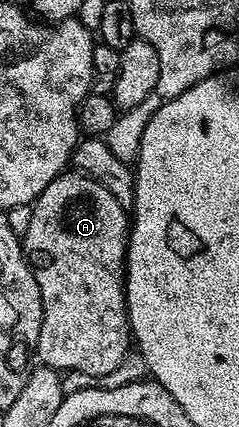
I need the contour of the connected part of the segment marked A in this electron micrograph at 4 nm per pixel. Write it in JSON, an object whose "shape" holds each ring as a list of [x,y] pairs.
{"shape":[[[63,172],[34,199],[30,211],[32,220],[28,220],[28,232],[21,239],[42,297],[37,361],[59,372],[75,370],[88,372],[88,376],[104,376],[132,350],[130,321],[126,315],[128,210],[96,179],[81,172]]]}

